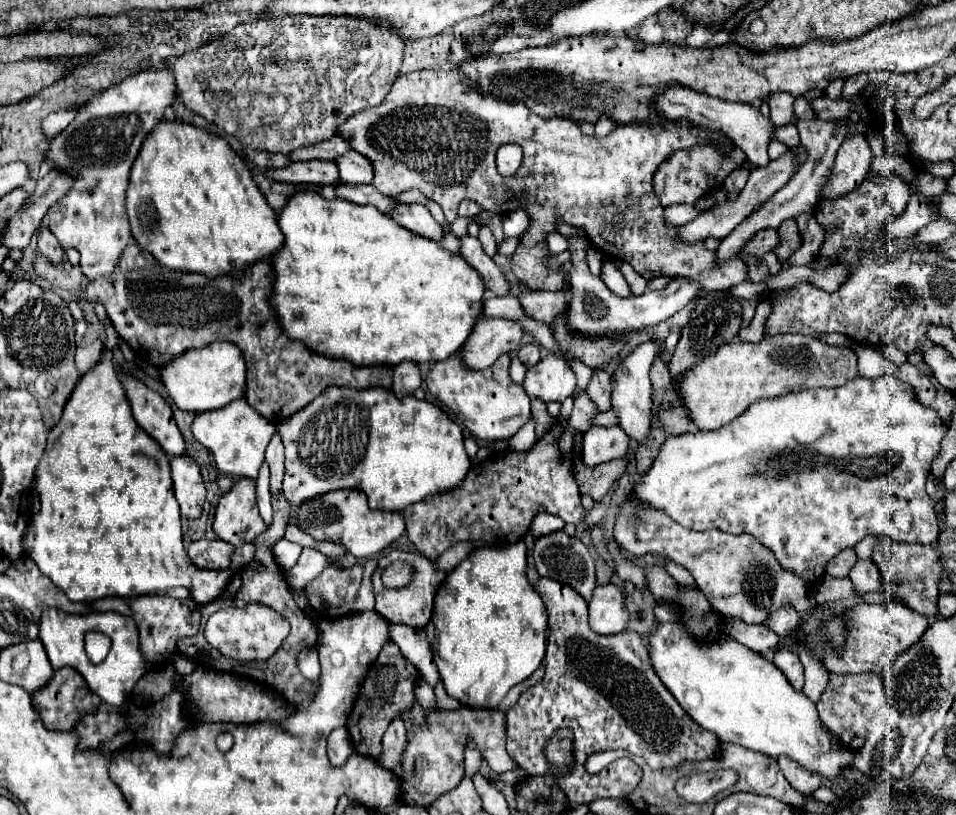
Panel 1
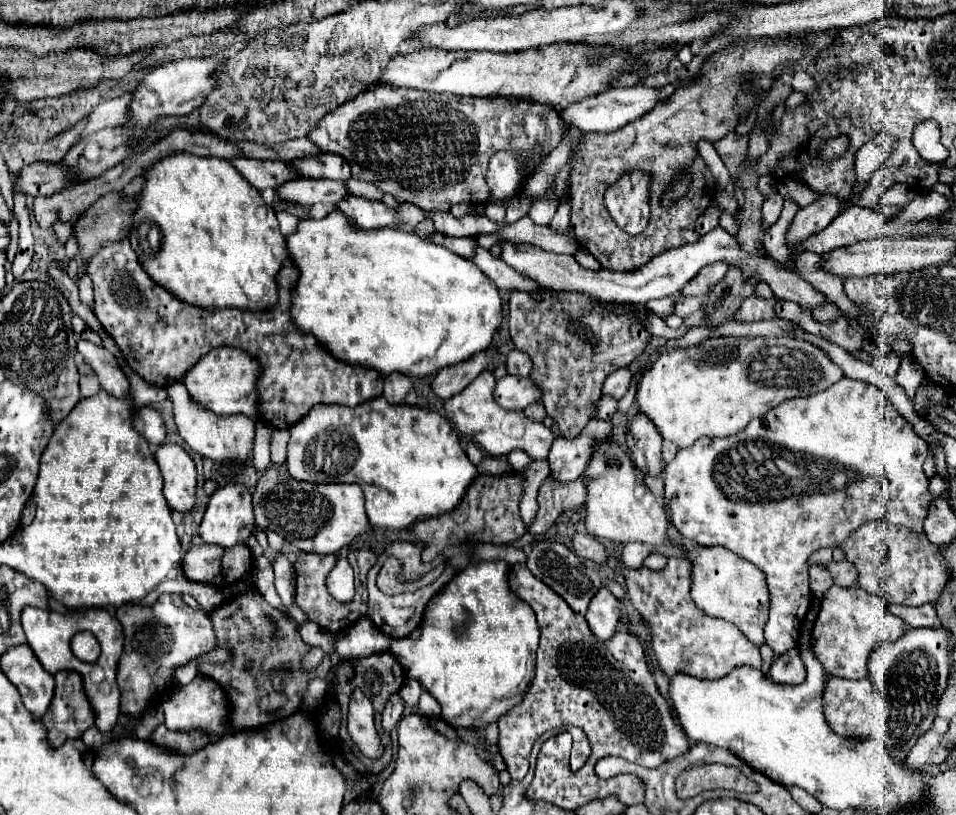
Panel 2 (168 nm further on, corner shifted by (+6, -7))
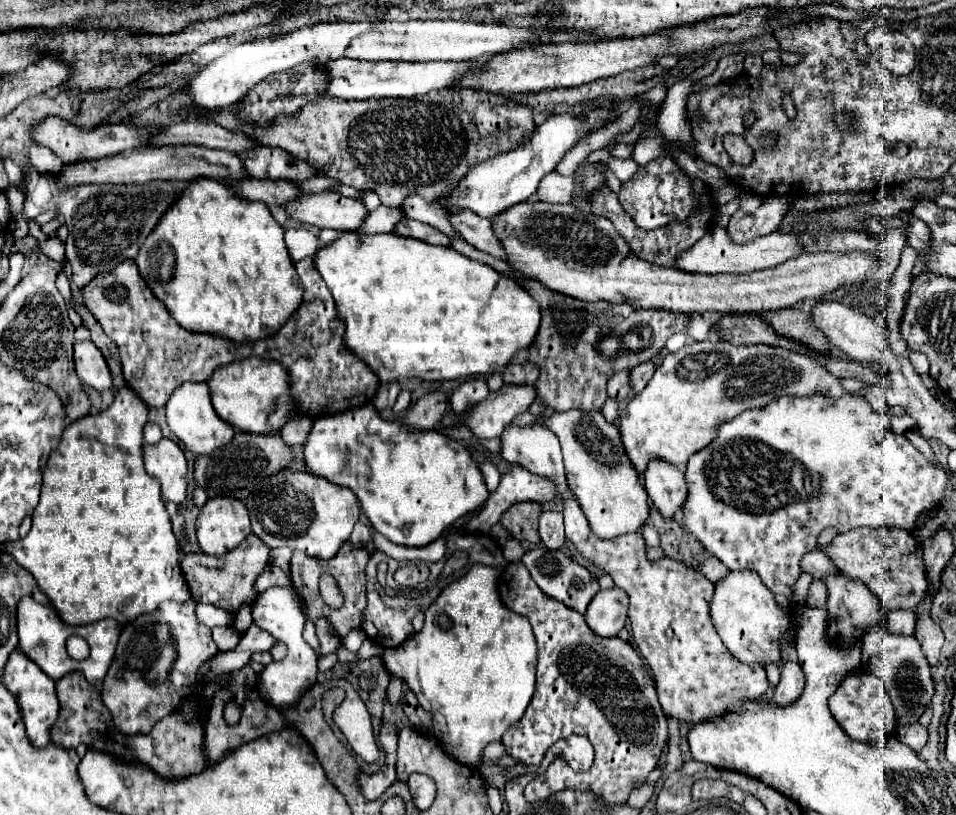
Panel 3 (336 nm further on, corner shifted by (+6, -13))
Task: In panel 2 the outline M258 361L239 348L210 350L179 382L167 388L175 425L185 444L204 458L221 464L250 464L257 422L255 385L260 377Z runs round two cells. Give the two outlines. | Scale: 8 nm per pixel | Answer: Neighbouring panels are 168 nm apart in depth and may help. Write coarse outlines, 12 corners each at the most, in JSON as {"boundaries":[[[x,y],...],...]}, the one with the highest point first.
{"boundaries":[[[239,348],[205,354],[180,378],[218,416],[257,417],[258,361]],[[167,388],[185,444],[221,464],[250,464],[257,417],[198,407]]]}

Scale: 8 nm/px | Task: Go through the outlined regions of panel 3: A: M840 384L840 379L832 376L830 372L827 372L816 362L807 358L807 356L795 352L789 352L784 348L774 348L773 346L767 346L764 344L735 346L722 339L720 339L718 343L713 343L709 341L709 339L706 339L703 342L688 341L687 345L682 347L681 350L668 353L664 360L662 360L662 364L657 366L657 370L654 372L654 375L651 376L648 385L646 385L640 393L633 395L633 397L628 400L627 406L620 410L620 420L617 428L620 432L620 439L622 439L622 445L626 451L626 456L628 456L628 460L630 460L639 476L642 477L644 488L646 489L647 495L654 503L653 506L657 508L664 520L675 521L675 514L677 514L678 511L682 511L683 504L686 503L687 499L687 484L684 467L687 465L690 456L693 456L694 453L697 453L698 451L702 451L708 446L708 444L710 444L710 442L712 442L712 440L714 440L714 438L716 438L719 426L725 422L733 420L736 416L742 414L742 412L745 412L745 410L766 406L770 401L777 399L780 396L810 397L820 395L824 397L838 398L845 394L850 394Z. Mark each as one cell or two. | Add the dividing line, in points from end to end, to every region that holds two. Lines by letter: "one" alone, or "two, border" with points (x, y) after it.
A: two, border (683, 468), (661, 459), (653, 458), (647, 464), (642, 477)

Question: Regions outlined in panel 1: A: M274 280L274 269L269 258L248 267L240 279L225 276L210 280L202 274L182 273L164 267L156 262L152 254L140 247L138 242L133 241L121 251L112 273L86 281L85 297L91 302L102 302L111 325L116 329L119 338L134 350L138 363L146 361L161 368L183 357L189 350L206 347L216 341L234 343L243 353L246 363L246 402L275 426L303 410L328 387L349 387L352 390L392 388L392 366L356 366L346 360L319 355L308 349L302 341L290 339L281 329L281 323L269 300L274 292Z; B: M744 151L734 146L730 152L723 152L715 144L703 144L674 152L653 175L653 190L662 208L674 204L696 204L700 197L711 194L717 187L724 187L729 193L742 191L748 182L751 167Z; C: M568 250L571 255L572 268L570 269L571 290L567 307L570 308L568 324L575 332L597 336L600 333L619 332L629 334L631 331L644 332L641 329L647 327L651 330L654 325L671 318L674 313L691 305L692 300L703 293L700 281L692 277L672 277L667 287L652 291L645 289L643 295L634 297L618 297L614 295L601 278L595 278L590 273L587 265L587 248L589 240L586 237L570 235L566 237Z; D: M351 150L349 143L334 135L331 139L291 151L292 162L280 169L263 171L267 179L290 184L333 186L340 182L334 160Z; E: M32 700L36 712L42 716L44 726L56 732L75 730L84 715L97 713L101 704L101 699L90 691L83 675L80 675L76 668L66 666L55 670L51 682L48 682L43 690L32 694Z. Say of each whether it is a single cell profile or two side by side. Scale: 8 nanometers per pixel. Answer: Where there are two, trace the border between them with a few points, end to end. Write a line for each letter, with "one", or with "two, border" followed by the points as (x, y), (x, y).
A: one
B: two, border (746, 164), (735, 168), (723, 180), (723, 186)
C: one
D: two, border (333, 160), (312, 158), (292, 161)
E: one

